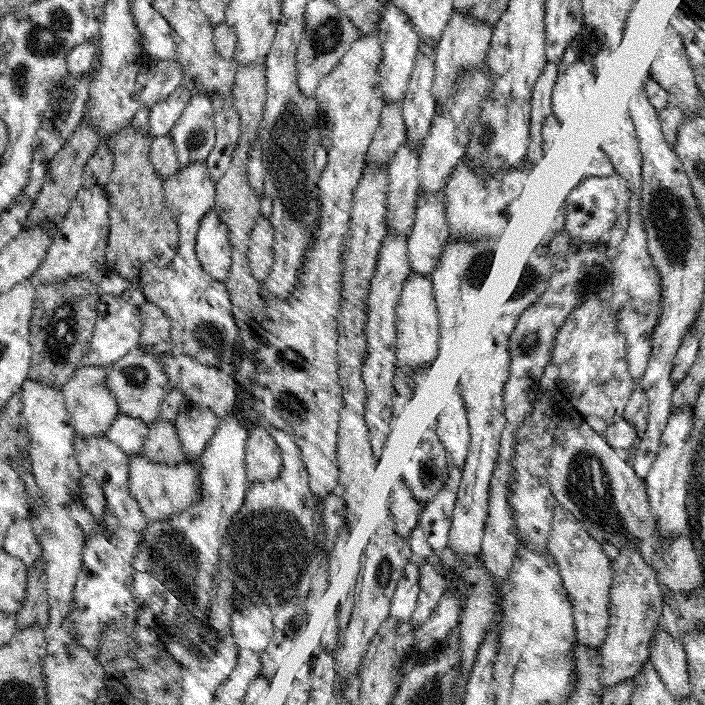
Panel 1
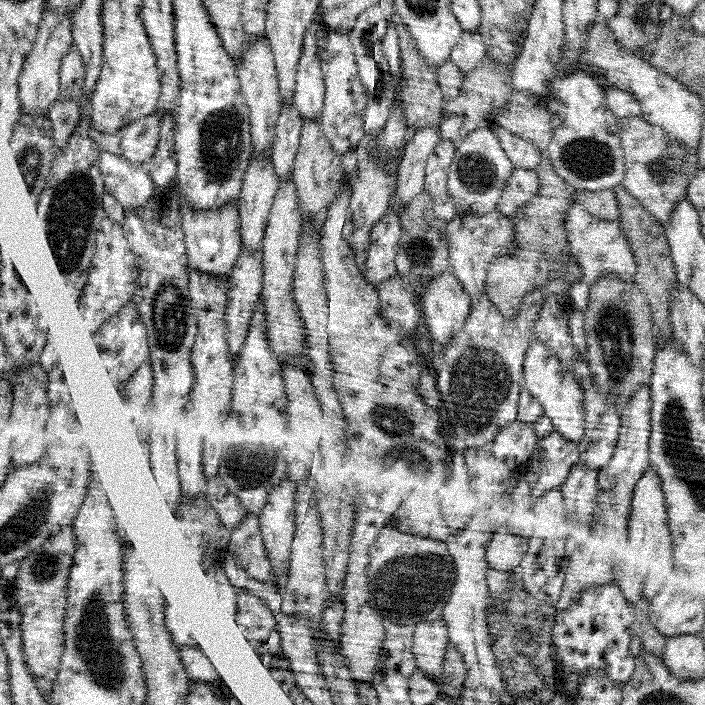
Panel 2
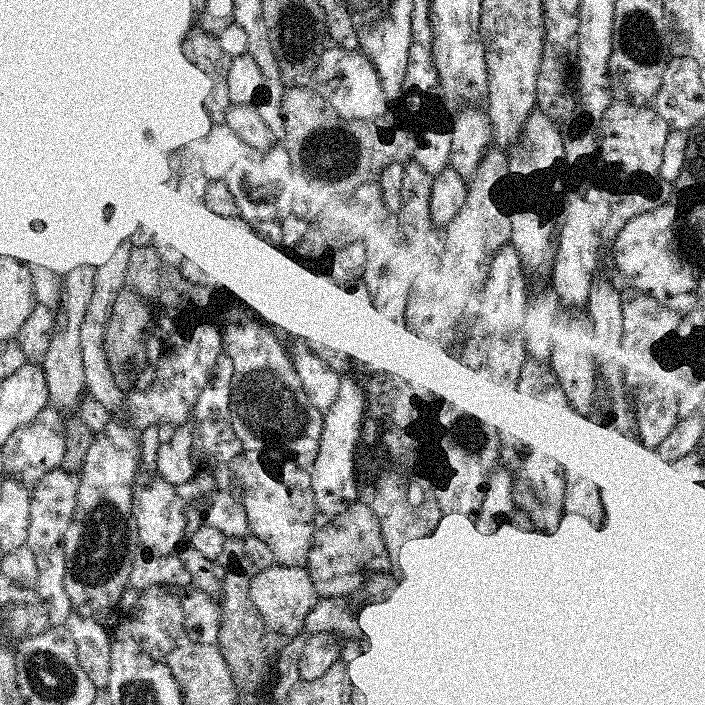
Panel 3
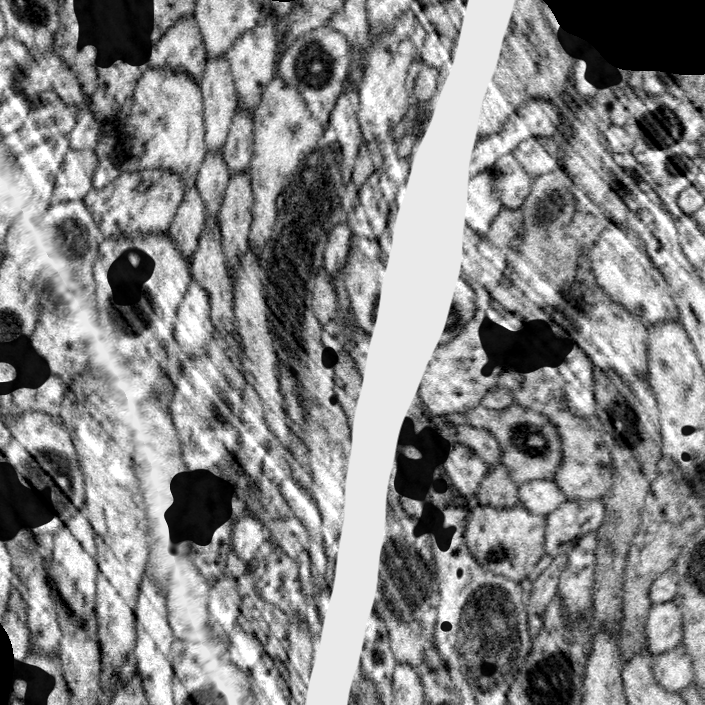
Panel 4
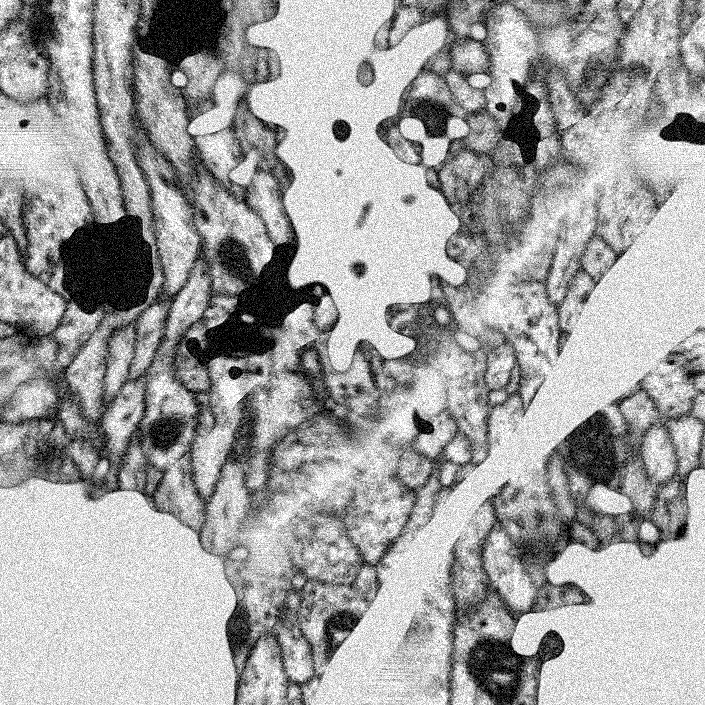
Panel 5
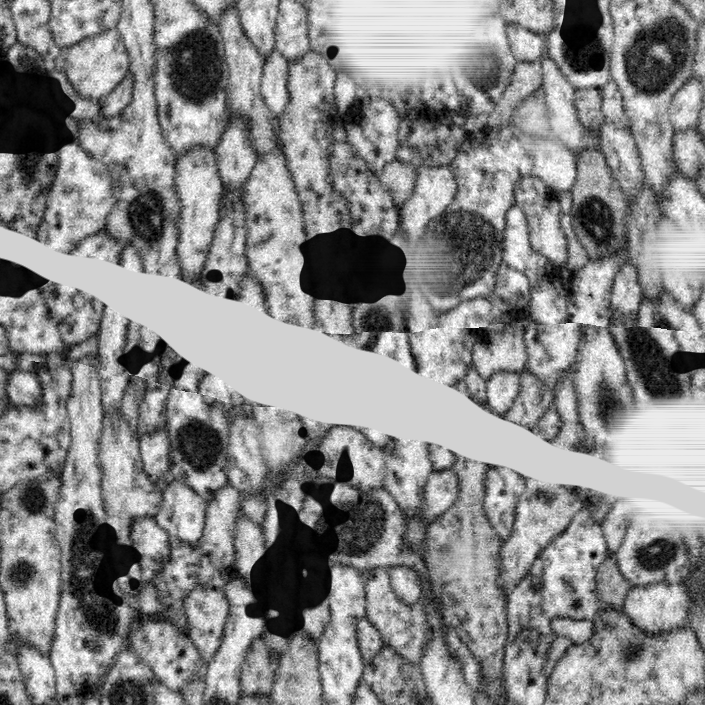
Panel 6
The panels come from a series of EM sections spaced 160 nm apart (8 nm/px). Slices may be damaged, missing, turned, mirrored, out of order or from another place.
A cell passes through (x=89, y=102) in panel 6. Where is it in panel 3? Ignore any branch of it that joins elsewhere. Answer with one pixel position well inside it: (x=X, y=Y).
(x=675, y=151)

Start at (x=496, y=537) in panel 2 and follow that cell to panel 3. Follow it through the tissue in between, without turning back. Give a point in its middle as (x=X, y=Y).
(x=285, y=594)

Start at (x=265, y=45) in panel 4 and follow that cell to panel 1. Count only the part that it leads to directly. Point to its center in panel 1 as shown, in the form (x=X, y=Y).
(x=401, y=42)

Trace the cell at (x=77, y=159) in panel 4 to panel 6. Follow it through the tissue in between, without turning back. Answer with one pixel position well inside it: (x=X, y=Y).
(x=96, y=65)

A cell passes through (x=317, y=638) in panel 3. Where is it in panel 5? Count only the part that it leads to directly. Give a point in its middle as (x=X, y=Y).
(x=317, y=544)

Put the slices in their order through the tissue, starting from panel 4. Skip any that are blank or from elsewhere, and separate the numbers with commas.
4, 1, 2, 6, 3, 5

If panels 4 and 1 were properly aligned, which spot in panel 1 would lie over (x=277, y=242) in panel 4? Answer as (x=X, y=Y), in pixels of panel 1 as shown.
(x=316, y=190)

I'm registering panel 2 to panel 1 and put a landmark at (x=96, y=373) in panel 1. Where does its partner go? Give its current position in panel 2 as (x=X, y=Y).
(x=582, y=436)

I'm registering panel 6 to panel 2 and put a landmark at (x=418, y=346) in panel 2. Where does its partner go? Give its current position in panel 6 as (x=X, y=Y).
(x=406, y=209)

